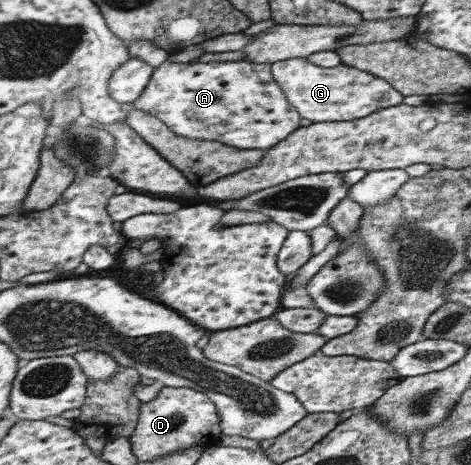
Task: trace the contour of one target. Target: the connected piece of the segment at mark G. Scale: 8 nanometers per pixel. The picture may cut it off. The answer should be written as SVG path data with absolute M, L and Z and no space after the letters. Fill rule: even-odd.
M289 58L270 63L270 72L275 83L278 83L282 89L287 101L291 103L299 115L303 116L303 119L309 119L313 123L359 119L374 111L401 104L401 99L403 99L396 89L389 87L387 81L342 63L337 67L323 68L312 64L307 58Z

